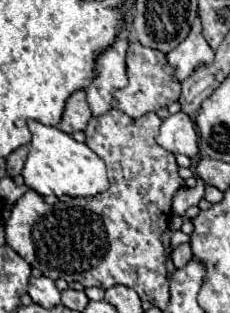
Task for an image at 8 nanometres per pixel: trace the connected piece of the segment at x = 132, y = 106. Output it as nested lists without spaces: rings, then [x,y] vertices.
[[[130,41],[128,49],[128,59],[126,59],[126,69],[128,69],[128,85],[124,89],[118,89],[114,93],[114,107],[124,111],[128,117],[142,117],[148,111],[158,111],[162,107],[170,107],[174,101],[180,97],[180,83],[174,79],[172,69],[166,63],[166,55],[142,47],[138,41]]]

